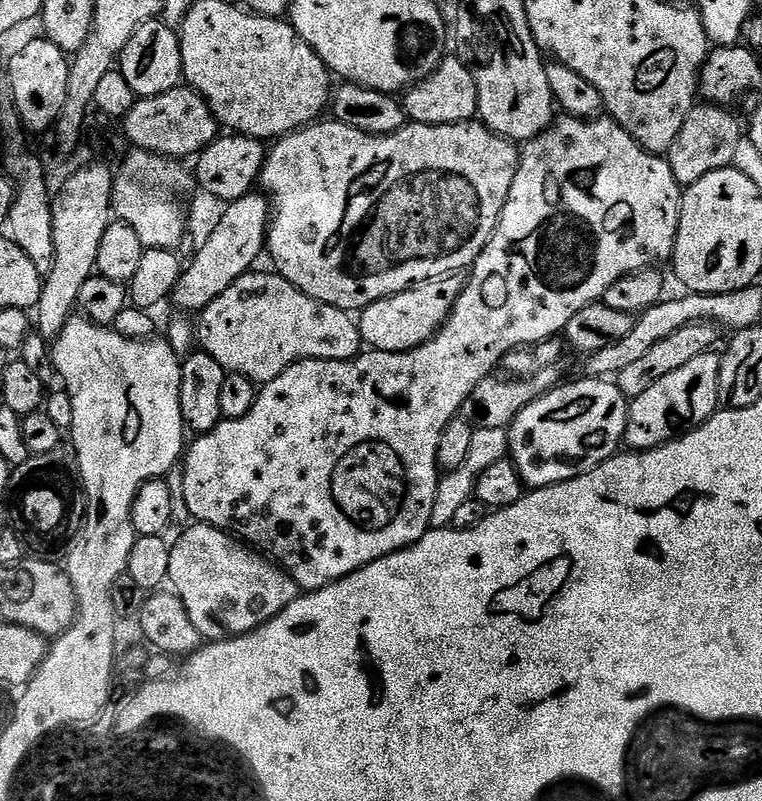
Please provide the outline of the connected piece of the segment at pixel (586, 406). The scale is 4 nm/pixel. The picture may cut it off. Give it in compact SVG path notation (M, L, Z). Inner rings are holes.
M583 378L584 380L576 380L573 384L567 382L561 383L559 386L552 389L551 392L546 392L539 396L536 400L531 400L528 405L521 410L515 418L512 419L511 424L508 425L508 456L512 461L512 465L518 470L518 474L524 479L525 485L529 489L545 488L551 484L557 484L563 480L573 480L575 476L581 476L583 472L589 472L591 468L596 468L602 462L611 459L617 452L615 452L623 443L626 422L628 421L628 406L629 400L624 396L619 387L609 379L606 378Z

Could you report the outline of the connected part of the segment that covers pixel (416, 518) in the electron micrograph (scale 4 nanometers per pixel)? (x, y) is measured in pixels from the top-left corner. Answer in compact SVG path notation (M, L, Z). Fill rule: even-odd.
M561 115L551 128L523 145L520 165L514 174L514 186L510 186L498 226L472 265L472 277L467 277L445 324L425 344L409 352L364 350L353 360L301 360L299 364L292 364L285 372L278 374L278 378L257 391L250 414L237 420L223 419L214 431L197 435L196 441L187 445L182 460L184 494L191 519L212 528L220 528L247 542L253 549L279 564L304 592L324 588L378 558L386 558L398 550L409 548L432 528L435 492L442 475L436 463L438 442L442 438L442 430L446 430L448 423L461 415L466 398L474 394L474 386L493 375L501 367L503 357L516 348L527 348L543 340L559 337L570 318L574 318L578 310L586 310L586 306L603 301L606 290L610 290L618 278L641 272L643 268L663 265L663 260L664 263L671 261L680 221L681 195L682 185L674 178L674 170L670 170L667 159L663 155L647 152L617 120L579 120L577 116Z

